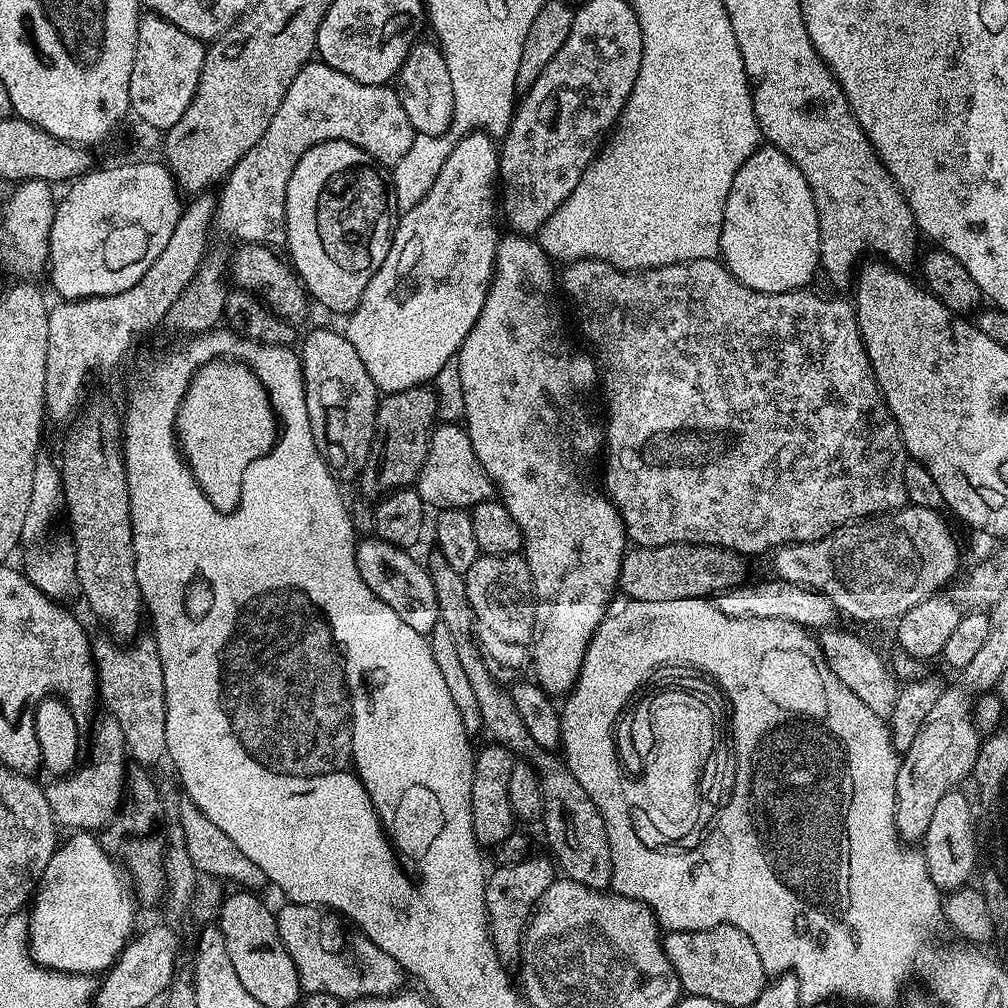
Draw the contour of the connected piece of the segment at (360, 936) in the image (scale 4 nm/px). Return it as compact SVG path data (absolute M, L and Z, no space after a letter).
M284 902L275 918L280 941L286 946L290 958L294 958L300 986L305 993L325 992L347 1002L371 996L390 996L401 991L403 984L400 983L406 980L404 969L386 954L386 950L378 950L363 932L344 928L345 921L337 913L314 904Z

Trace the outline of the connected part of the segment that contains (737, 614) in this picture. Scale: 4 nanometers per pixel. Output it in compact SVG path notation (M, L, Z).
M769 578L737 584L719 593L714 600L715 606L726 618L782 618L786 622L801 624L809 630L823 630L833 627L837 622L836 607L820 592L803 588L801 584Z

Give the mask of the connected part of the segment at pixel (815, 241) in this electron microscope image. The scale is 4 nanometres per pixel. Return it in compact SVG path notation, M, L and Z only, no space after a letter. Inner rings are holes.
M757 148L734 174L722 222L720 256L732 277L755 292L804 290L818 272L820 227L816 203L802 170L777 148Z

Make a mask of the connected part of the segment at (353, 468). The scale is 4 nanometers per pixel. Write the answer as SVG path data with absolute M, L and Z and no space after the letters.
M316 328L298 348L300 369L304 371L304 389L306 390L306 410L310 418L310 430L314 434L314 442L328 463L333 476L341 481L355 481L368 464L368 455L372 449L372 439L376 433L376 405L378 389L376 383L366 374L366 366L362 366L362 358L358 358L358 350L350 346L347 335L343 331L335 332L332 328Z

